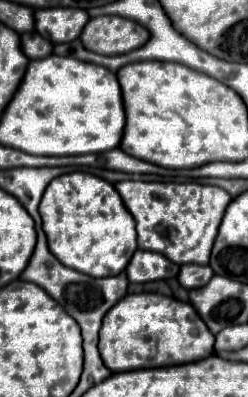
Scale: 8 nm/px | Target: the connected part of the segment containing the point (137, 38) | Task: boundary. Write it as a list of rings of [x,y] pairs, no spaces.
[[[98,16],[84,26],[80,40],[90,52],[118,56],[140,48],[140,44],[146,44],[148,32],[138,22],[122,16]]]

